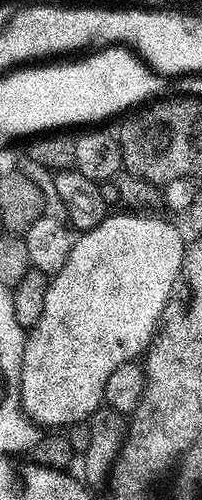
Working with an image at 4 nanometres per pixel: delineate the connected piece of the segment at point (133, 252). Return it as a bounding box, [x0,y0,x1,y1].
[20,212,184,427]

